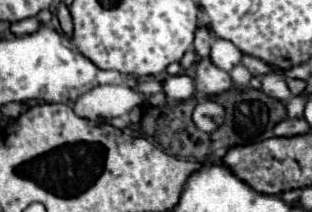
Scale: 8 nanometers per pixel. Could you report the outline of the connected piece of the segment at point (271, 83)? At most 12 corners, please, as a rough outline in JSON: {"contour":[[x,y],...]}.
{"contour":[[278,73],[260,75],[262,91],[274,99],[292,97]]}

